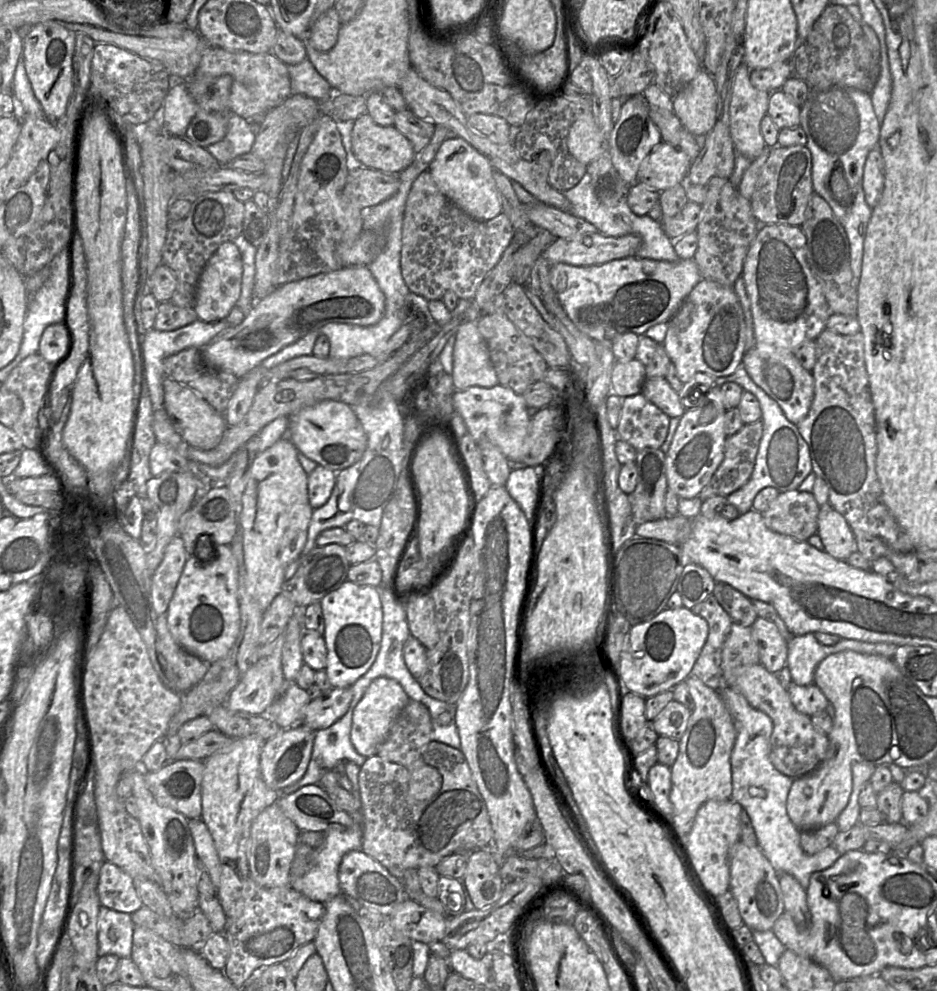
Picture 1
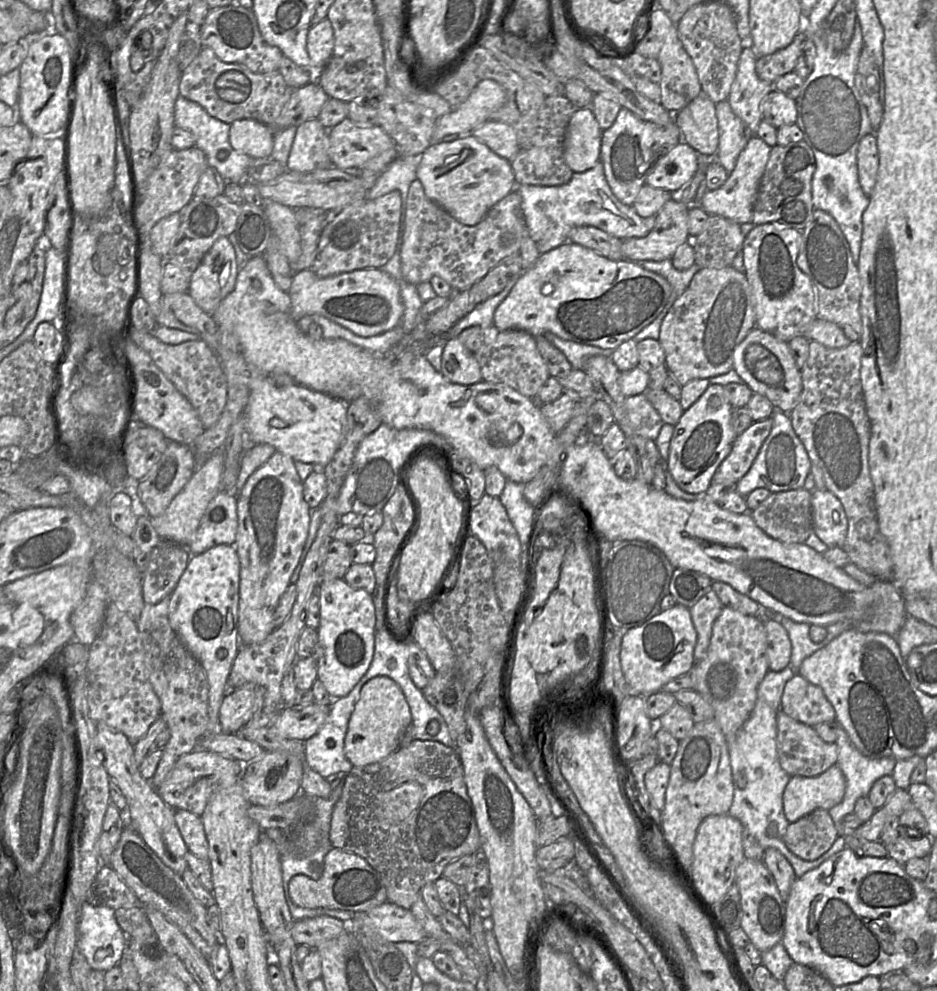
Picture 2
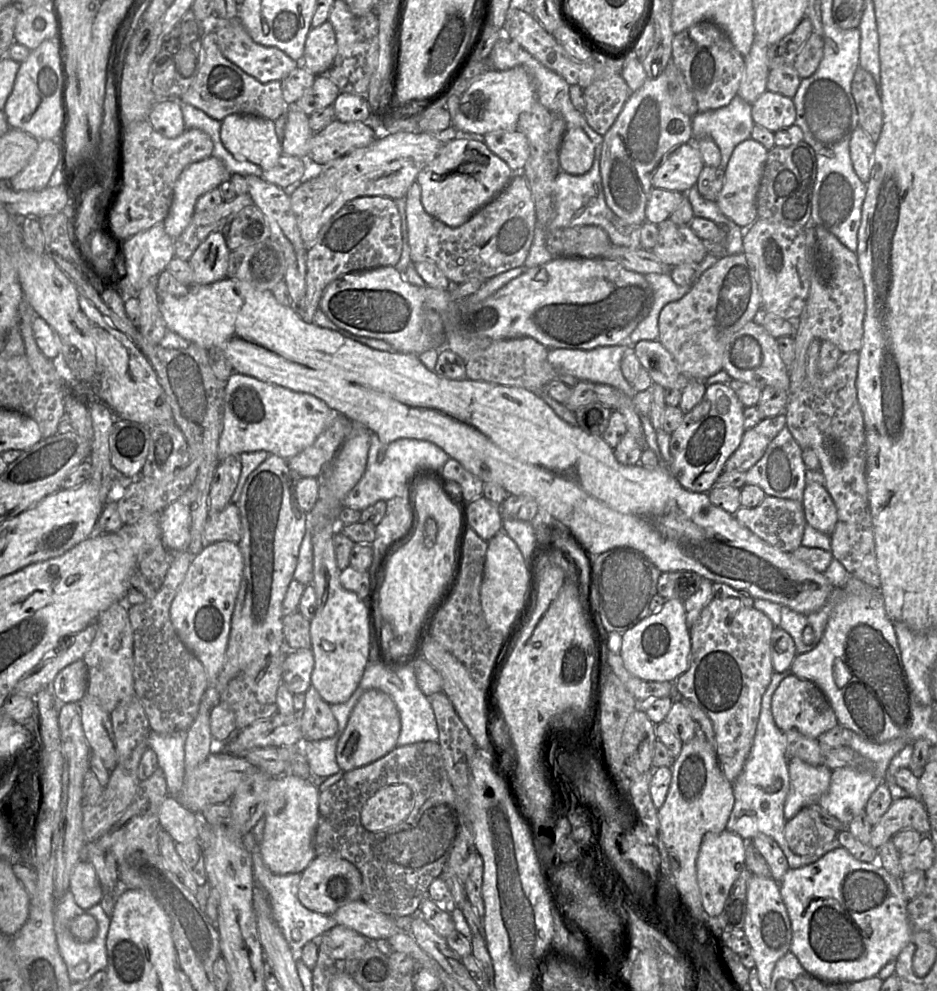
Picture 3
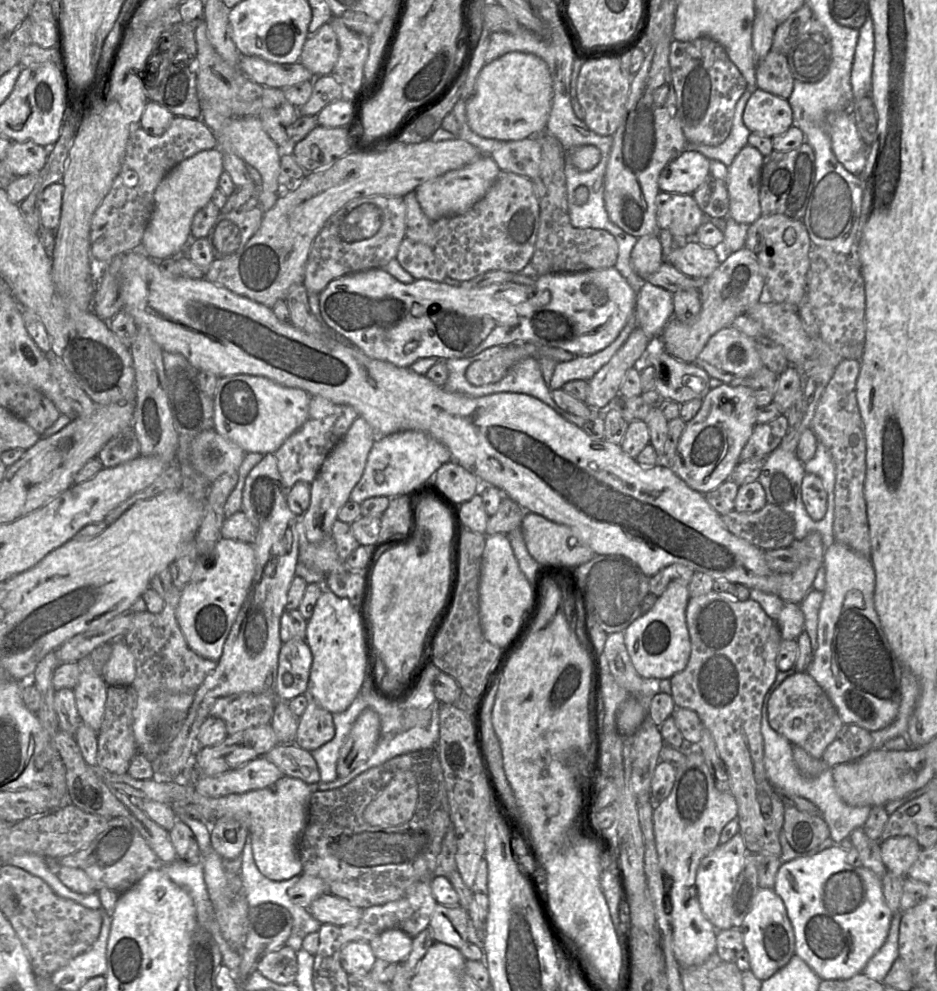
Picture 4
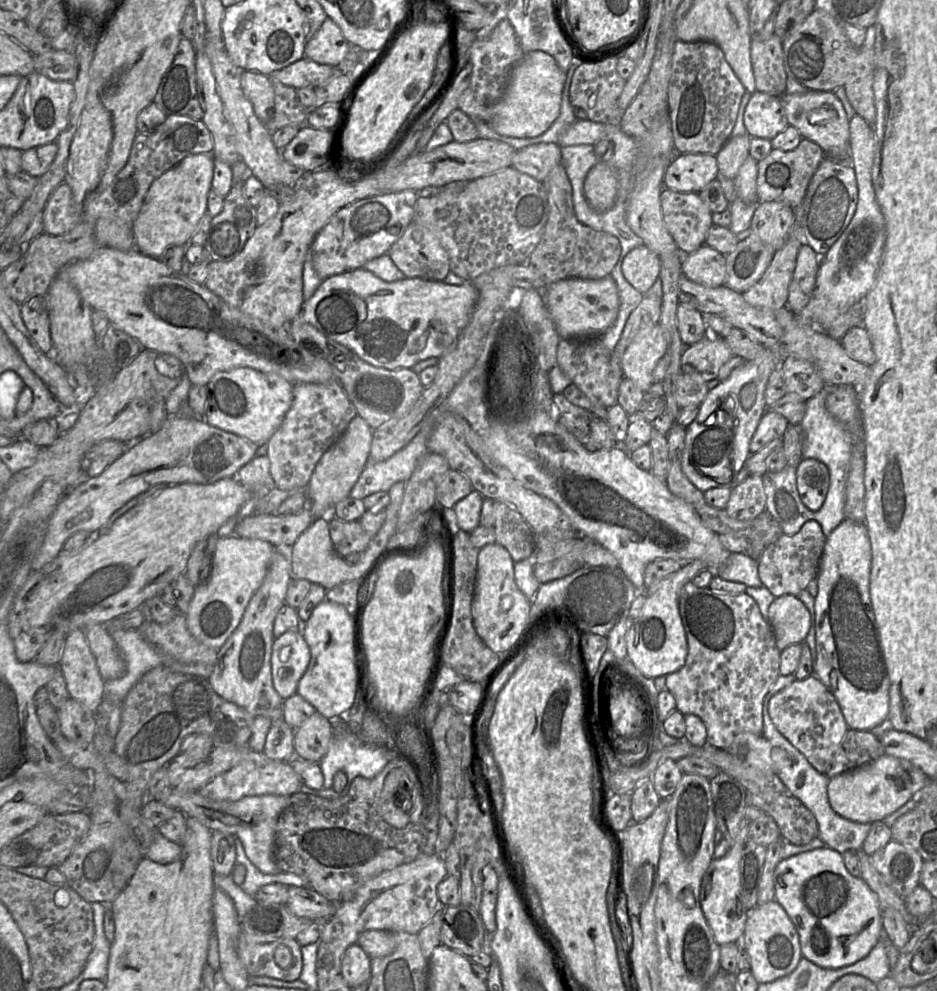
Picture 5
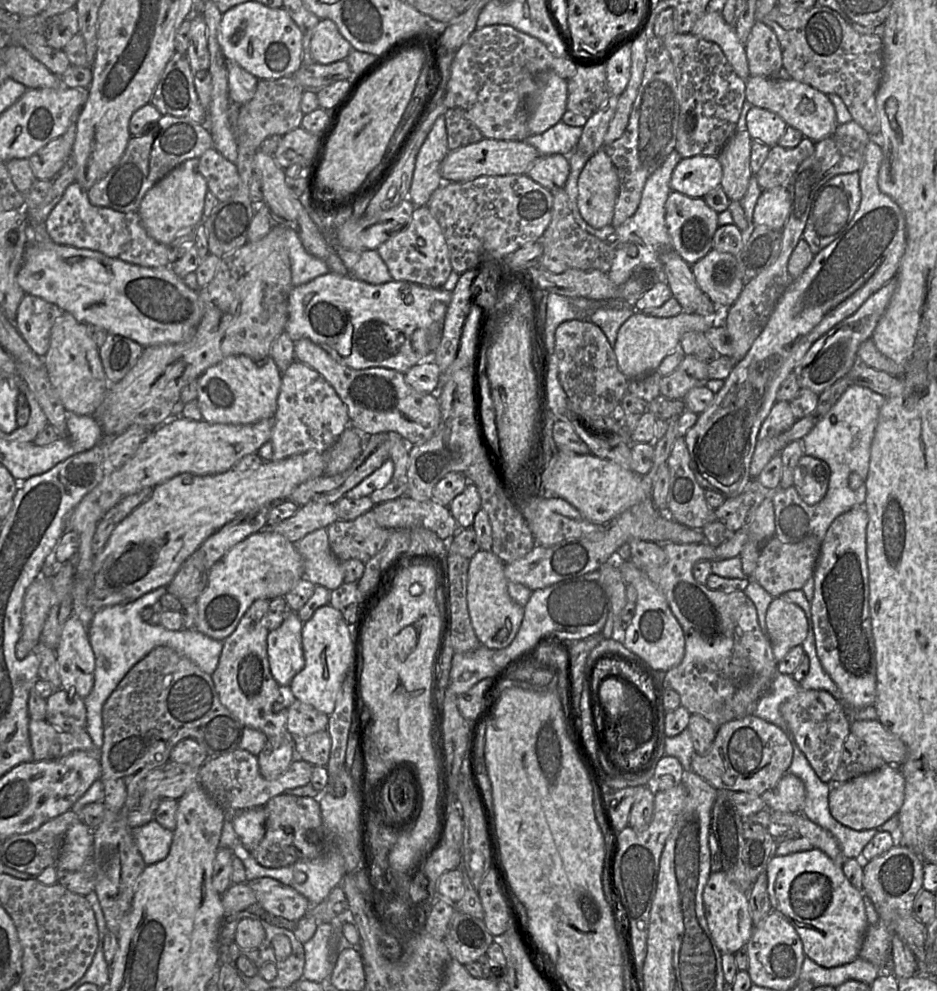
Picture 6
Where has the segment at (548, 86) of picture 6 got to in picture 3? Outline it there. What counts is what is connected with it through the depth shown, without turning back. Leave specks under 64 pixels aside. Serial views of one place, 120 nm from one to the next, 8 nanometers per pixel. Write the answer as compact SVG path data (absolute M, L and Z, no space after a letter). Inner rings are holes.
M522 67L508 70L489 69L476 77L462 94L451 126L469 134L485 135L499 130L517 130L520 114L537 101L529 74Z

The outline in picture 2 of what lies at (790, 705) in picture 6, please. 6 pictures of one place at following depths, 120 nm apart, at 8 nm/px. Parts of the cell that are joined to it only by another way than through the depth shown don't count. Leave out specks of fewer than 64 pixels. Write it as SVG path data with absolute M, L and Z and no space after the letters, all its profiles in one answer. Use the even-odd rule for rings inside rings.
M794 674L785 684L780 709L792 719L811 727L835 721L834 708L823 690L800 674Z

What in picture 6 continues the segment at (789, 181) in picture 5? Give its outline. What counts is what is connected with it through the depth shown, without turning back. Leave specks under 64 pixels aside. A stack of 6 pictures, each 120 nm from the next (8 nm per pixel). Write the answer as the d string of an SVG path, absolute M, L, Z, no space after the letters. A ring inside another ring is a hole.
M803 137L793 148L784 148L778 144L769 149L767 158L756 173L756 179L762 190L787 185L799 165L815 152L815 142Z

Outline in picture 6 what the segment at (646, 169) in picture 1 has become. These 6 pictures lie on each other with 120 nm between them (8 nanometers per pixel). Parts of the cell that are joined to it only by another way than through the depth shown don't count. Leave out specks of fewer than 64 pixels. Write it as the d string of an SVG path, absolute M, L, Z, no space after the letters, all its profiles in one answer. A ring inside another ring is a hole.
M696 155L682 158L675 167L670 187L689 197L701 197L721 184L722 166L717 156Z

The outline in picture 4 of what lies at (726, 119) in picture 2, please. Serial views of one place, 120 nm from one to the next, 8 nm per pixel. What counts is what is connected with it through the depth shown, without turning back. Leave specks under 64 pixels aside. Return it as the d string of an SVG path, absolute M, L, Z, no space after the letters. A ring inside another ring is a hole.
M746 89L737 101L731 131L721 144L717 146L689 144L687 148L703 154L709 160L718 160L729 167L736 155L747 145L748 137L752 133L743 122L743 112L751 94L751 91Z

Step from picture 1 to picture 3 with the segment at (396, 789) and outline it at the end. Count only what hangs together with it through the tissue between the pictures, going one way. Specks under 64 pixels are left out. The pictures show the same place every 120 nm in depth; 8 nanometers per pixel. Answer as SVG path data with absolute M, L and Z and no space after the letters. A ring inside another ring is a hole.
M439 742L408 744L394 748L375 762L346 772L338 782L319 793L319 819L314 840L316 857L335 856L355 865L362 877L360 899L371 908L393 917L414 916L431 883L445 869L463 823L461 804L449 780ZM395 784L406 784L412 789L415 806L411 814L398 825L380 831L367 830L361 823L362 808L377 791Z

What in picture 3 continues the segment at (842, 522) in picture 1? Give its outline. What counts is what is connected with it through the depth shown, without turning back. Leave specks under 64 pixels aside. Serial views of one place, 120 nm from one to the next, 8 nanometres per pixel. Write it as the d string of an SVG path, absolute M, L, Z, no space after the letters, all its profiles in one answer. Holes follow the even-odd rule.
M806 483L803 507L807 524L831 535L837 522L836 506L826 488L818 483Z

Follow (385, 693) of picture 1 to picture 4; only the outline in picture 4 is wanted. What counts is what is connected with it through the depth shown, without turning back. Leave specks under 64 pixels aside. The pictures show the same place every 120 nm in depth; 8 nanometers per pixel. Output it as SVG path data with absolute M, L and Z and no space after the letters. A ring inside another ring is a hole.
M364 709L355 721L348 738L340 749L336 772L338 777L348 776L359 765L366 762L374 753L380 738L380 717L373 709Z

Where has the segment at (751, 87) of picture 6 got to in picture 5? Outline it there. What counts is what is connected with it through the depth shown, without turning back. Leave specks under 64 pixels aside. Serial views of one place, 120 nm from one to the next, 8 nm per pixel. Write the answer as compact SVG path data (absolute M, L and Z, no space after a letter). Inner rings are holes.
M808 90L801 94L785 93L780 100L789 125L795 127L802 138L817 143L829 158L850 162L850 120L833 92Z

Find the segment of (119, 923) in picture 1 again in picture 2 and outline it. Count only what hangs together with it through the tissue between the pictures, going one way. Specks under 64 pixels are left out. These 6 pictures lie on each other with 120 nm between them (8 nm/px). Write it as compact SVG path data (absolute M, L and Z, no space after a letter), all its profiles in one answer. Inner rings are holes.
M85 902L81 908L78 922L76 948L85 956L92 970L108 971L119 966L127 946L127 935L119 926L115 910L105 905L93 905Z

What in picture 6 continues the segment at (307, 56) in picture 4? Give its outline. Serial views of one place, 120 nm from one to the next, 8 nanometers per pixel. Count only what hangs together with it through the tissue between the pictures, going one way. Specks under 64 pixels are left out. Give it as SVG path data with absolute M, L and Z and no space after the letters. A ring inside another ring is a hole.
M321 19L314 28L310 41L314 62L322 65L345 60L350 53L350 43L340 34L330 19Z

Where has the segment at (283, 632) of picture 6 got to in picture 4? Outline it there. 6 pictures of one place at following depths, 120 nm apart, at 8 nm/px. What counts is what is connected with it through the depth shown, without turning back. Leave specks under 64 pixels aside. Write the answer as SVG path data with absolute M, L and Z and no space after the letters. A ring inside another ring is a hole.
M293 638L282 644L275 684L275 693L282 701L307 692L312 652L305 639Z

